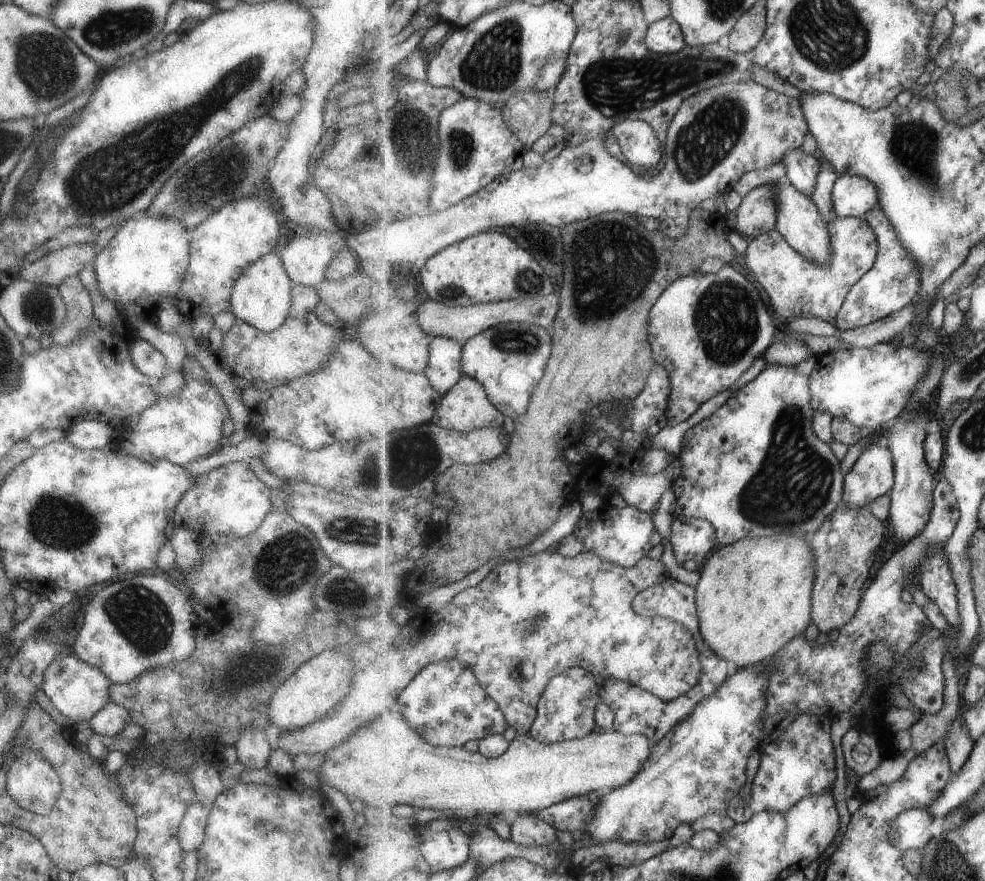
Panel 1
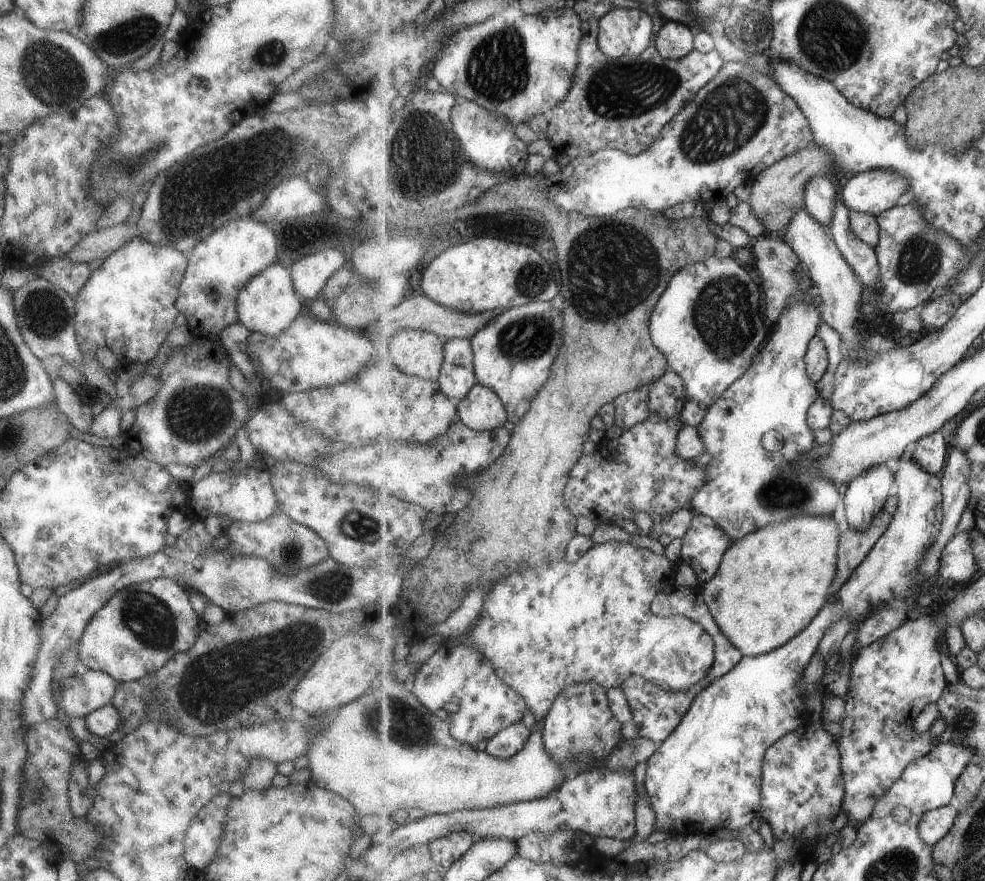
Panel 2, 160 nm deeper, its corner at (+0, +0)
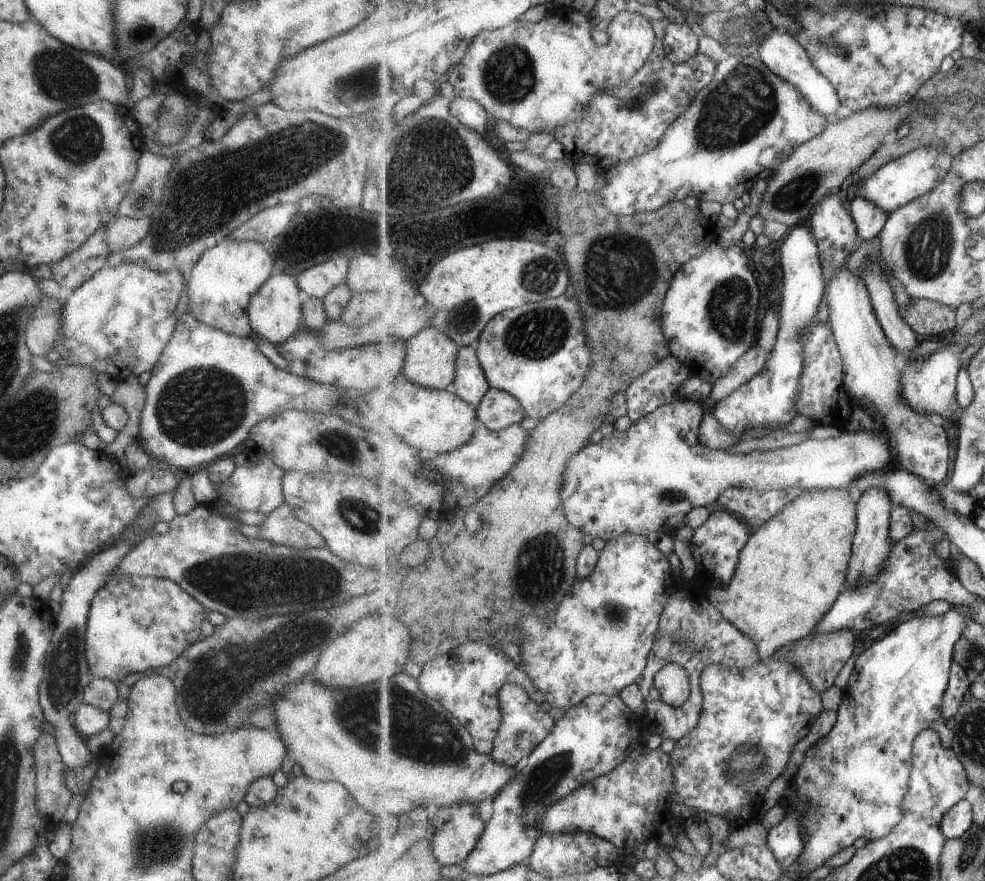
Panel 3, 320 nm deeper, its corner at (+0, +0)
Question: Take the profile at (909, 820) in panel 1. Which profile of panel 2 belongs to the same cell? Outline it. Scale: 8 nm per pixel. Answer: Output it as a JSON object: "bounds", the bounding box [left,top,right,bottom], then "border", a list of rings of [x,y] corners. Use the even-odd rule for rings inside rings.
{"bounds":[919,805,959,847],"border":[[[951,805],[925,812],[923,820],[919,822],[919,833],[925,844],[933,847],[945,836],[949,835],[959,811]]]}

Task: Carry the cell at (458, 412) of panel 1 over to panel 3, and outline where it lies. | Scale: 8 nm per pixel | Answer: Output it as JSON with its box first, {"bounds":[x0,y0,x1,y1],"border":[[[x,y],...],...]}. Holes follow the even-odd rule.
{"bounds":[477,388,525,432],"border":[[[489,388],[484,400],[477,406],[477,420],[480,425],[493,432],[521,424],[525,420],[525,408],[513,394],[495,388]]]}

